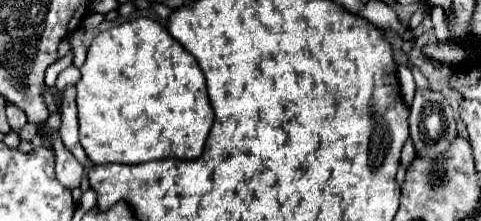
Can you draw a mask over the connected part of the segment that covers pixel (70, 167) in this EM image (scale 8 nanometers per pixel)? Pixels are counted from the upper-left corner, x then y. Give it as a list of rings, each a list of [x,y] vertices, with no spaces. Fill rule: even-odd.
[[[58,135],[52,137],[52,149],[56,153],[56,177],[58,177],[58,181],[62,185],[66,185],[68,189],[80,187],[84,167],[76,161],[76,157],[72,157],[72,153],[68,153],[68,149],[64,147],[64,143],[60,141]]]

